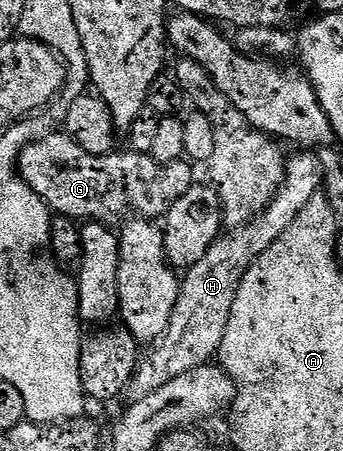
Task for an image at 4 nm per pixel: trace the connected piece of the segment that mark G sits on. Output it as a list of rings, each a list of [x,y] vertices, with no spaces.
[[[64,131],[51,132],[25,145],[17,158],[17,171],[58,217],[70,216],[80,222],[117,226],[134,214],[141,218],[164,217],[181,197],[184,159],[161,164],[148,151],[120,150],[96,156],[83,150],[83,146]]]

